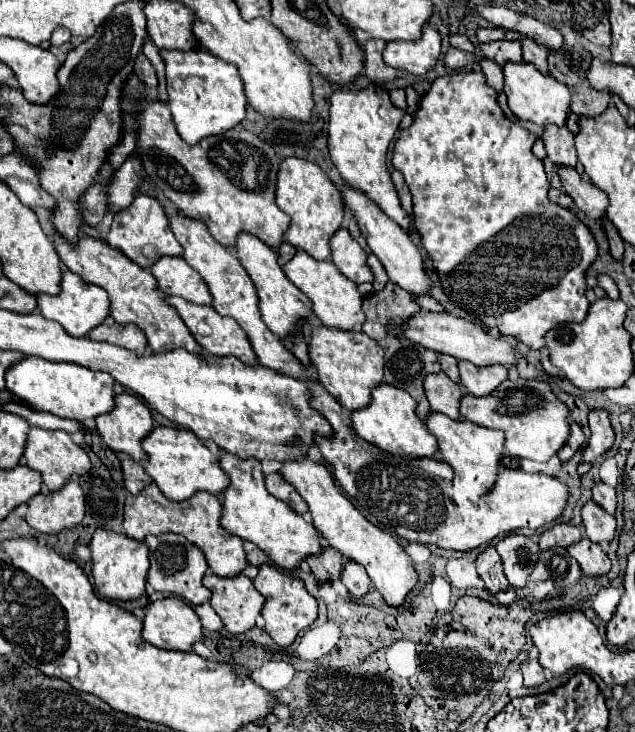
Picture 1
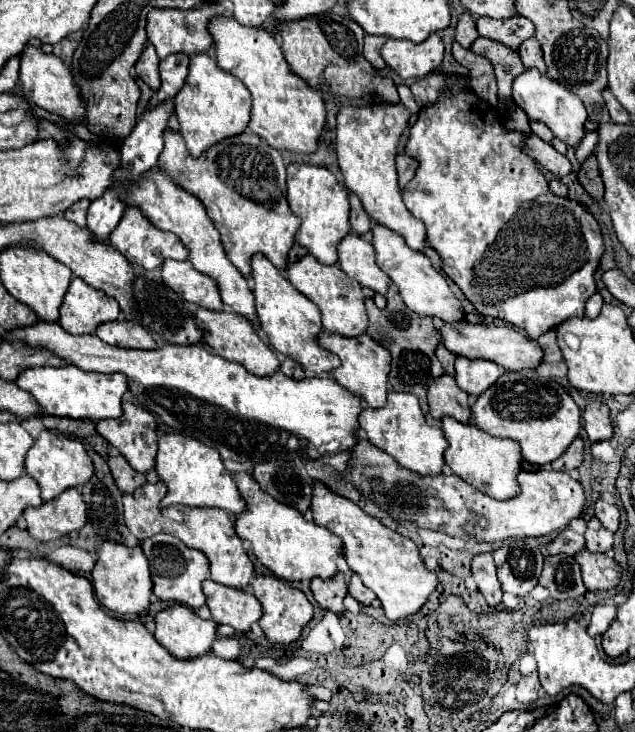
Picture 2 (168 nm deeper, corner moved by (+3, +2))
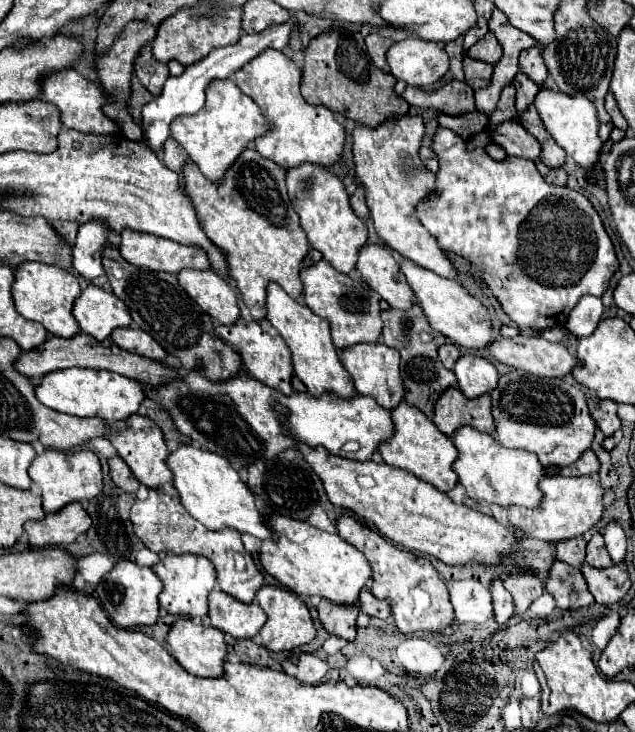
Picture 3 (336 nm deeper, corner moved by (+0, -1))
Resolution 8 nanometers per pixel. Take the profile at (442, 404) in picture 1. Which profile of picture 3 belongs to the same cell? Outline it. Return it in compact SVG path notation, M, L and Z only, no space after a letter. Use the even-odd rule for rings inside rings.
M449 387L439 397L439 401L435 403L433 423L449 437L455 433L455 429L463 425L469 425L483 433L495 433L489 395L467 399L457 387Z

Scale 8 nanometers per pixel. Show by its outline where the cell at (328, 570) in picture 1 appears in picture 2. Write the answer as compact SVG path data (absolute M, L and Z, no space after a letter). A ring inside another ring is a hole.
M342 574L334 576L334 580L312 580L310 588L312 588L314 600L316 600L324 610L330 610L330 612L334 612L334 614L338 614L338 616L344 612L342 600L344 600L346 594L348 594L348 586L346 586Z

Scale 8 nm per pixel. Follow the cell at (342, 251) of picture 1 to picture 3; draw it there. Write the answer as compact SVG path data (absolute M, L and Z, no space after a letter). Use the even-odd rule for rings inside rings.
M363 245L363 249L359 249L355 269L361 273L361 279L391 307L409 309L415 303L413 291L399 271L395 255L383 245Z

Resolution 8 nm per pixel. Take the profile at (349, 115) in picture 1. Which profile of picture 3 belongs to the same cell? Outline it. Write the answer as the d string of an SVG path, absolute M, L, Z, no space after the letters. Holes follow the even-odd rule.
M409 113L397 119L385 119L377 127L357 125L351 135L355 177L365 187L365 199L377 235L391 249L411 259L413 263L447 279L455 279L455 269L439 249L435 237L429 235L429 231L413 215L415 205L435 187L435 173L425 169L417 153L423 133L423 119Z

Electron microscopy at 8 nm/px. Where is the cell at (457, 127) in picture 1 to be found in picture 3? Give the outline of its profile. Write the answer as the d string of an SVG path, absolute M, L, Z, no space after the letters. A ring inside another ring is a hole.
M437 127L433 139L431 139L431 149L435 151L437 159L439 159L439 171L437 171L437 181L435 181L435 191L431 191L417 207L417 219L425 225L425 229L437 239L439 247L443 251L451 251L459 257L465 257L469 263L471 263L471 269L477 277L481 277L481 281L493 291L493 295L497 297L497 301L501 303L503 311L509 315L509 319L513 323L517 323L517 327L521 329L521 335L525 337L537 337L541 331L545 329L551 329L551 327L563 327L569 319L569 313L573 311L573 307L579 303L579 299L583 295L597 295L601 297L603 291L607 289L609 285L609 279L613 277L613 273L617 271L619 263L617 263L617 257L615 257L615 251L613 251L613 243L609 239L609 235L605 233L603 229L603 223L597 215L597 211L593 209L593 205L589 203L587 197L579 195L577 191L571 191L567 187L555 187L555 185L549 185L541 173L537 171L535 163L529 161L529 159L519 159L519 157L507 157L503 161L495 161L487 155L487 151L483 147L475 147L471 151L467 151L467 139L463 139L459 133L451 131L451 129L445 129L445 127Z

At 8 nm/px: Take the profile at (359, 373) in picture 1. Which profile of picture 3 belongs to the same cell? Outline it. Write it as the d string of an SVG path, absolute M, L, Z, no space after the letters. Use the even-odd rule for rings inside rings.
M357 343L355 347L341 349L341 363L353 377L353 383L355 383L355 389L359 395L373 397L383 409L393 409L403 401L403 383L401 383L401 375L399 375L399 351L395 351L383 343Z

